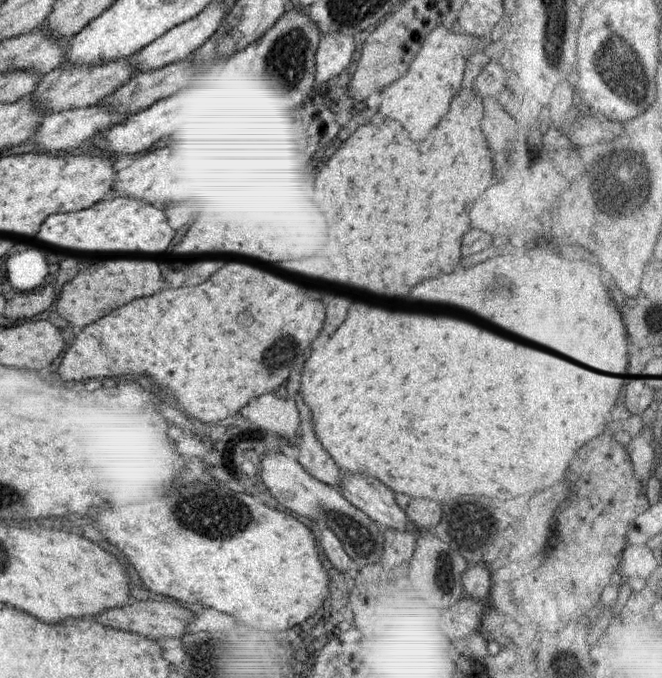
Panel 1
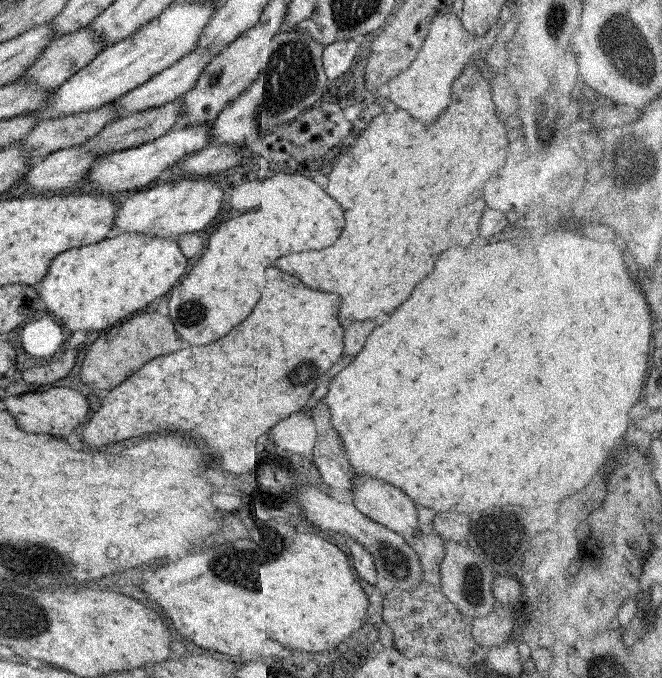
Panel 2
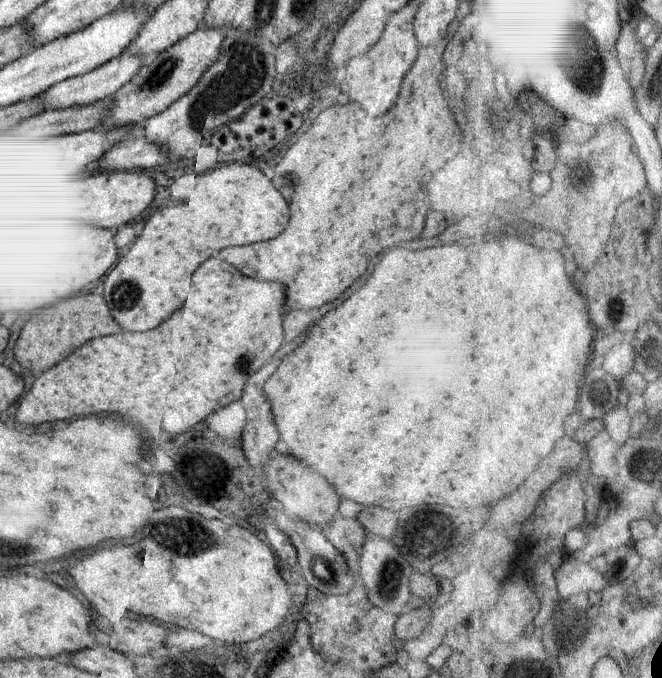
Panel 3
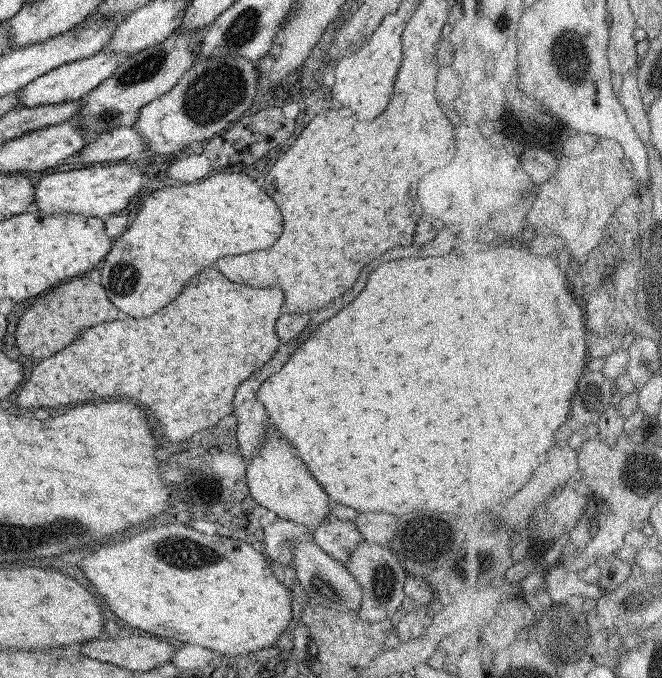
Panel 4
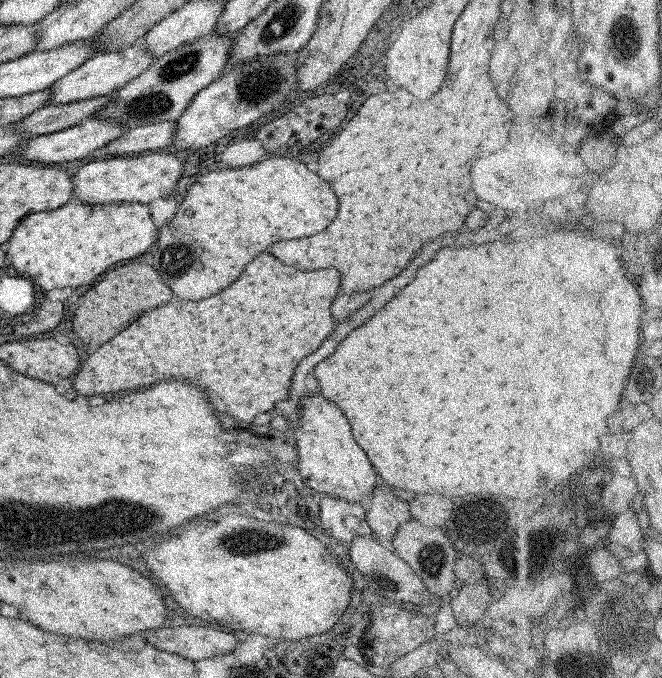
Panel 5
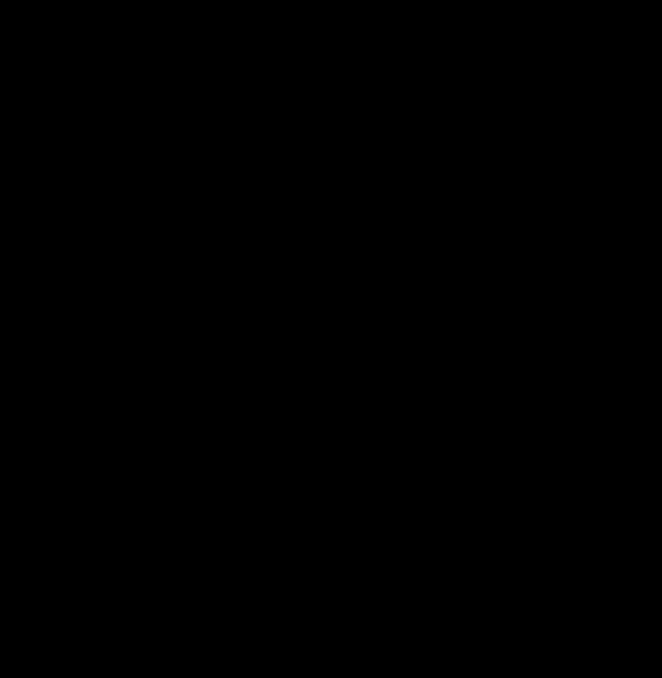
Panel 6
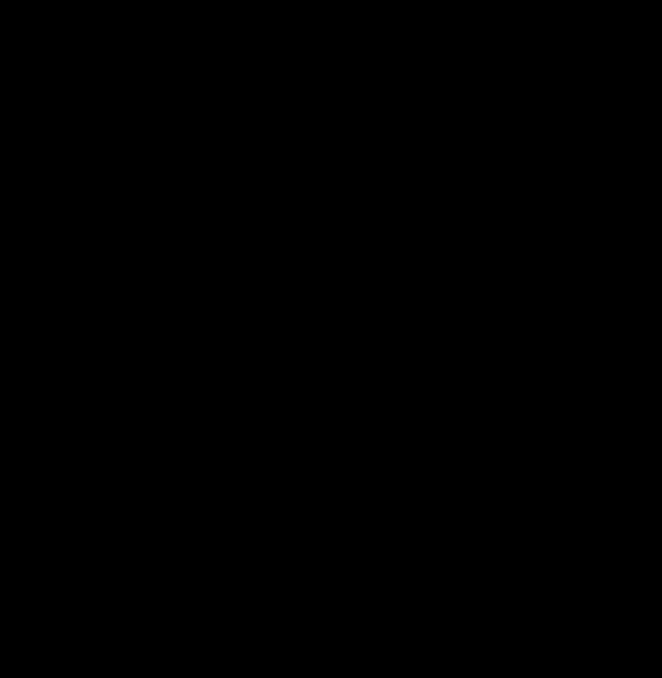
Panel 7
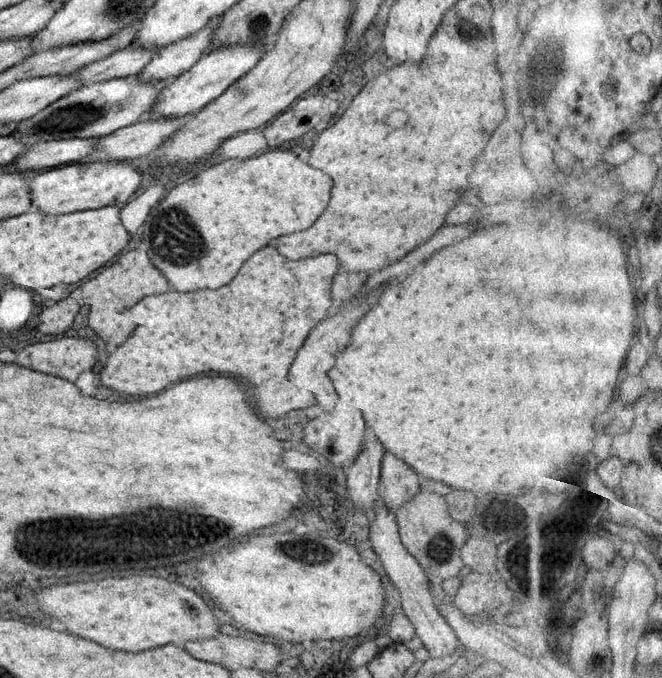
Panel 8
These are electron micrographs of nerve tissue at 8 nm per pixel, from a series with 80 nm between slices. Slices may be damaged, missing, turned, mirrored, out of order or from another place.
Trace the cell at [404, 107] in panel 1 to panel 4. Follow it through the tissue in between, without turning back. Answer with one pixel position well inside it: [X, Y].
[363, 79]

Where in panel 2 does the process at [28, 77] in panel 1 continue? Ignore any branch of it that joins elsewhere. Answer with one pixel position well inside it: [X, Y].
[8, 133]

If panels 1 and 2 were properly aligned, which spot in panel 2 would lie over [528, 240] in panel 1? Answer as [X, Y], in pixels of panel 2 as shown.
[544, 222]

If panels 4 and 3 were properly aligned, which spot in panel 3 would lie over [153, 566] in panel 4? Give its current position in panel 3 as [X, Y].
[158, 554]

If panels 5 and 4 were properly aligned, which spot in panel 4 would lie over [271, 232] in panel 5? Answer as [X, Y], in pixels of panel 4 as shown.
[219, 246]

